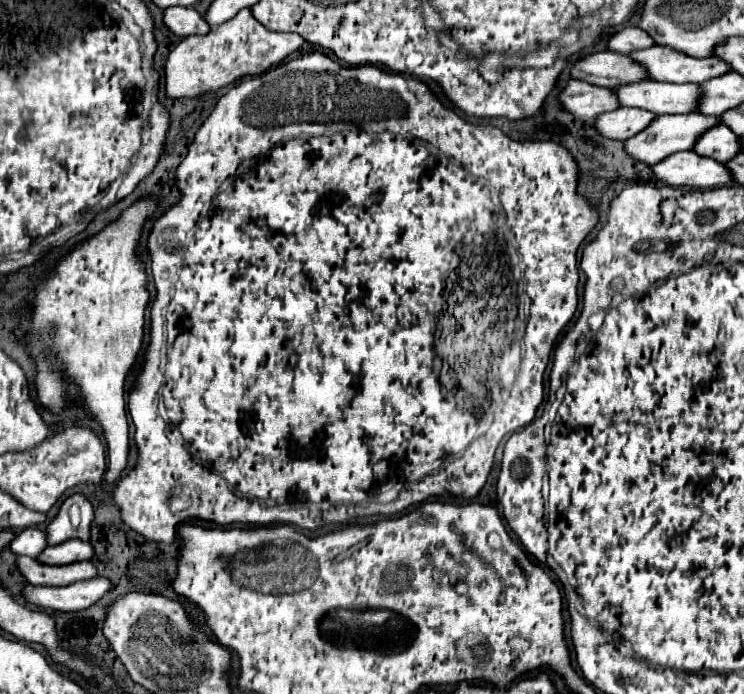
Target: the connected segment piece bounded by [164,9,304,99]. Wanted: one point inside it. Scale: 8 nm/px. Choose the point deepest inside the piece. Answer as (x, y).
(199, 64)

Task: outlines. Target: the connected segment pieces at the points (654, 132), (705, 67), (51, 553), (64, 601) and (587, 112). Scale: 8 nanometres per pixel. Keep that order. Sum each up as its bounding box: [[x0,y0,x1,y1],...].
[[624,113,720,165],[630,45,728,83],[38,541,92,565],[22,577,112,611],[558,79,620,121]]

